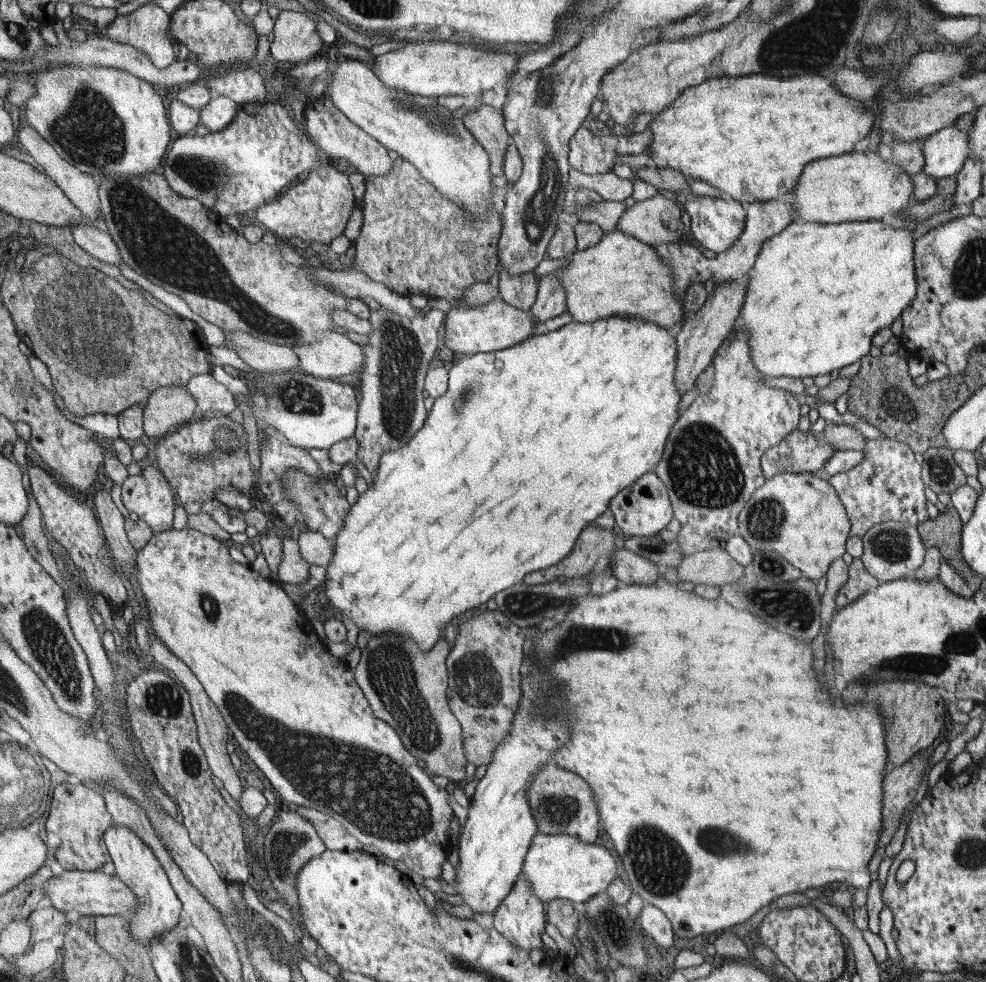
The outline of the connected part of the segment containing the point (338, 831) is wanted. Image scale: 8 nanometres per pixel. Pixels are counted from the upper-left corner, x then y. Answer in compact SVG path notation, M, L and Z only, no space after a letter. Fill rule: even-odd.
M306 806L298 807L295 812L298 813L298 816L304 816L306 820L313 823L324 840L325 846L330 850L355 851L363 848L363 844L335 818Z

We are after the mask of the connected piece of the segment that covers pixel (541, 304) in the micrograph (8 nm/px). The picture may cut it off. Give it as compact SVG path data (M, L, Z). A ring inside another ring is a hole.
M546 274L540 278L536 300L528 310L541 326L543 322L566 311L566 292L560 282L560 274Z

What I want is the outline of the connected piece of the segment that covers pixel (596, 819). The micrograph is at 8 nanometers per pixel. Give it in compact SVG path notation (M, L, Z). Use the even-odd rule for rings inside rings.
M550 762L542 765L542 769L532 777L525 792L530 802L530 812L534 814L534 820L538 822L538 833L568 834L586 844L596 842L598 830L600 830L600 814L594 802L592 788L584 778Z

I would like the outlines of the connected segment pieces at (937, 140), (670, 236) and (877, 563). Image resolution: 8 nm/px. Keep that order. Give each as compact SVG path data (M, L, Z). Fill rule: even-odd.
M955 125L938 130L924 140L924 167L922 172L932 178L946 178L955 175L964 167L968 158L968 132L958 130Z
M660 193L628 207L618 219L618 231L650 245L679 242L686 224L678 199L670 200Z
M882 522L870 528L863 537L863 554L860 557L866 570L882 583L906 579L922 566L927 546L920 539L916 526L900 522Z

